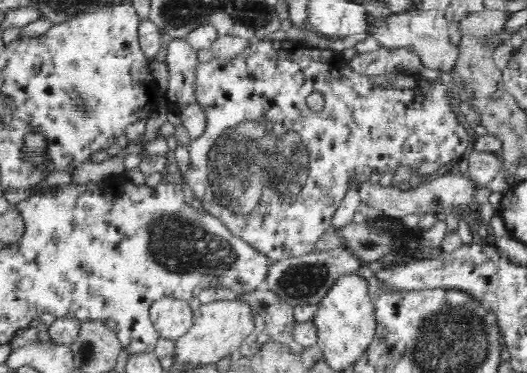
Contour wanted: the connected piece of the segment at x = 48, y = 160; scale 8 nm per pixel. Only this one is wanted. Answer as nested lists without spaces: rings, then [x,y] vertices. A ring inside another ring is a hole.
[[[30,130],[22,136],[19,158],[41,175],[52,175],[56,171],[56,162],[50,156],[50,140],[38,130]]]

